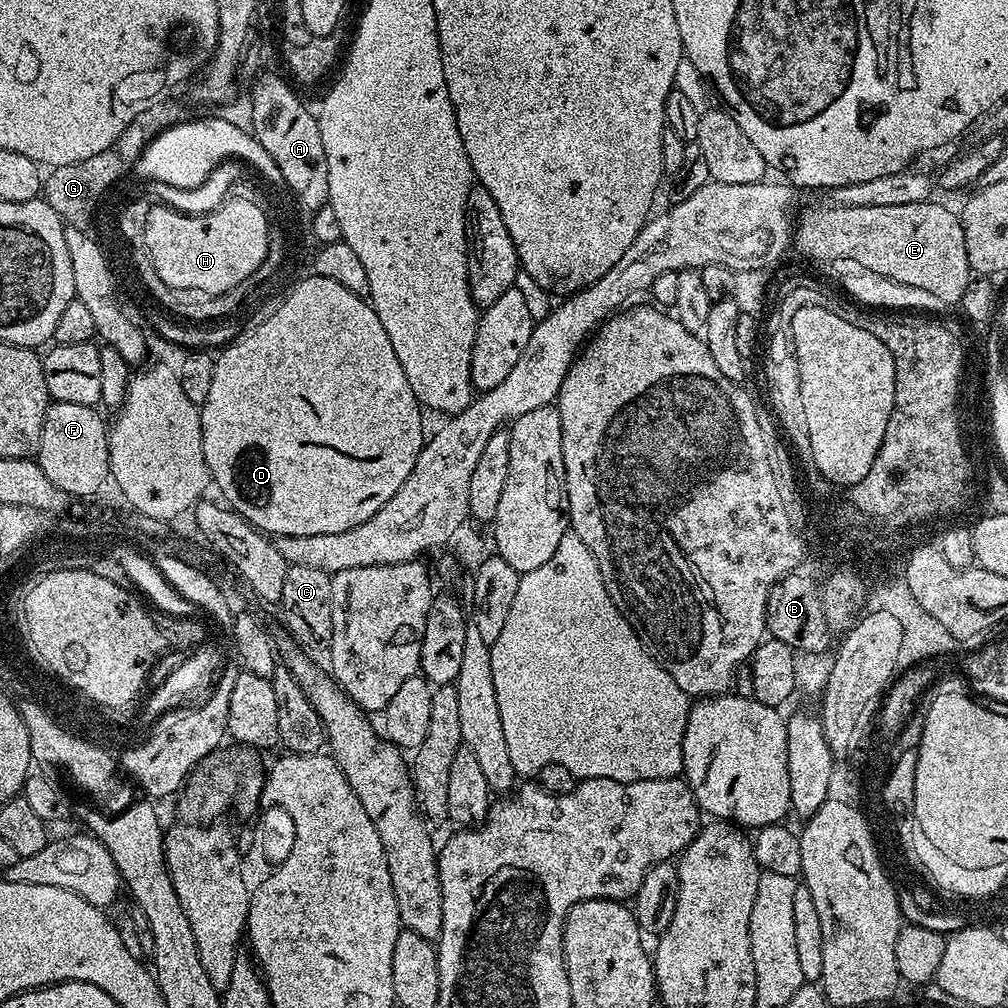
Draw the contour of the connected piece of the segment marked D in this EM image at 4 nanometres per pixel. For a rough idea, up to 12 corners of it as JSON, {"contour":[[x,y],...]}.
{"contour":[[308,274],[215,357],[211,483],[275,538],[410,478],[425,413],[361,293]]}

